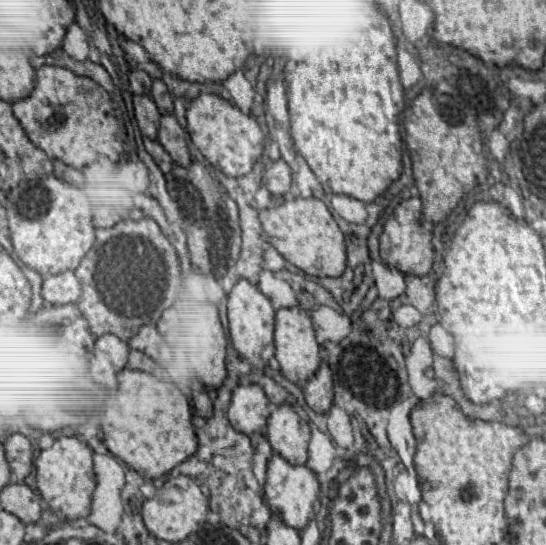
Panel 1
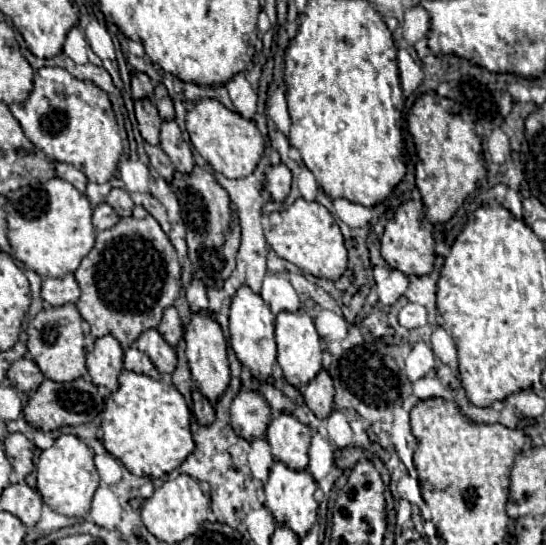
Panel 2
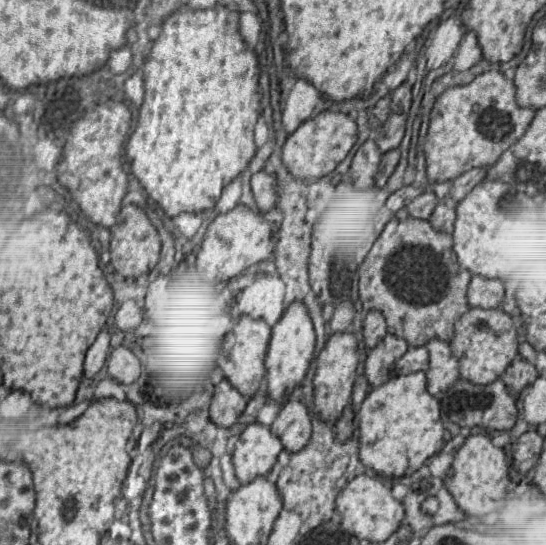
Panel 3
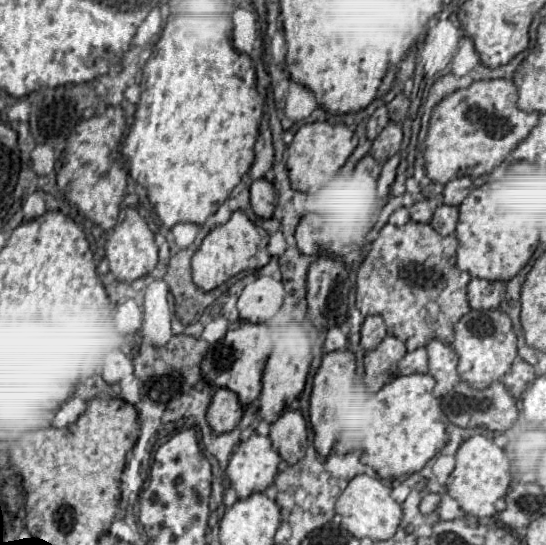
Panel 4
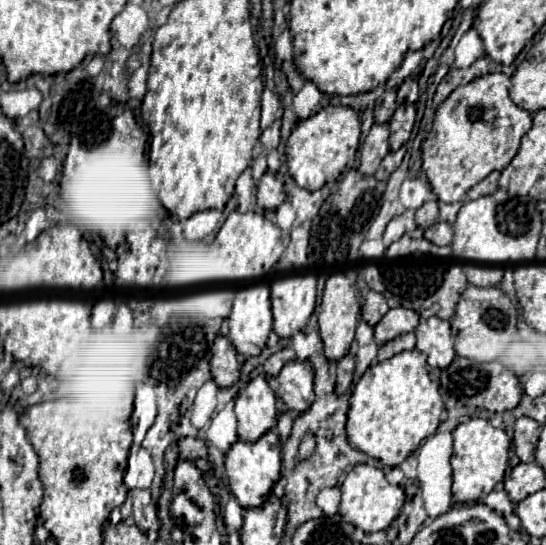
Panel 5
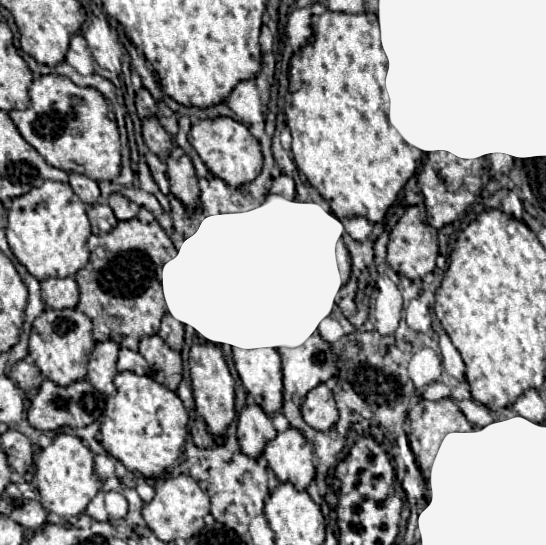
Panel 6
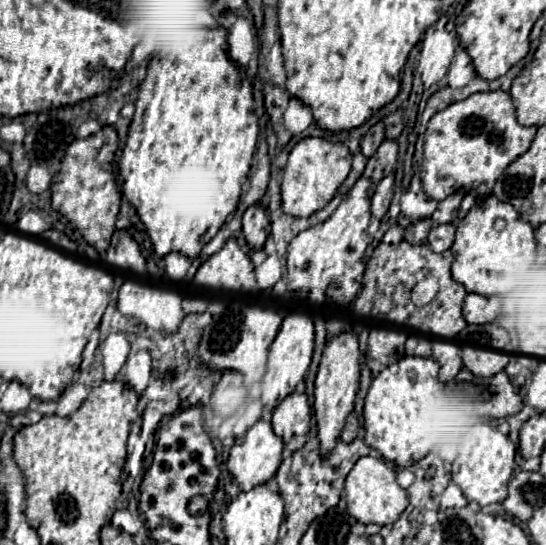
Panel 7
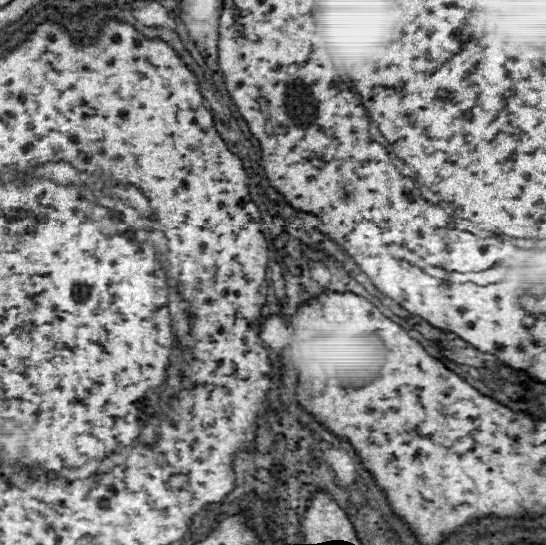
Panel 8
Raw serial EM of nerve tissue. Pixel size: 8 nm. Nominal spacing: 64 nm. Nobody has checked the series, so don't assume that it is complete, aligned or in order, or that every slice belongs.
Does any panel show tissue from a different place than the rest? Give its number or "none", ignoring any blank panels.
8

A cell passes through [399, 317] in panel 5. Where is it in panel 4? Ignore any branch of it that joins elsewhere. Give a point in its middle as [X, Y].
[380, 365]

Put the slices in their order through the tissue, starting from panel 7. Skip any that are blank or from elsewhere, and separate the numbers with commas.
7, 4, 6, 3, 2, 1, 5

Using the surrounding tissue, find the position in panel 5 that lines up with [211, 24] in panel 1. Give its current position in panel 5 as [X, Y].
[335, 37]

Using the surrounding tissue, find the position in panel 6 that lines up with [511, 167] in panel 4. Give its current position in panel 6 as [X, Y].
[34, 167]

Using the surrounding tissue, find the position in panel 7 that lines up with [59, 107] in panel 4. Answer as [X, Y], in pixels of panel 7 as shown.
[55, 124]

